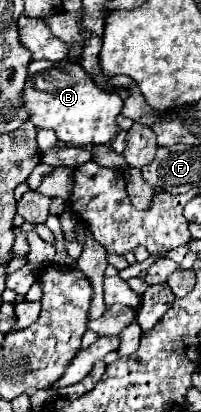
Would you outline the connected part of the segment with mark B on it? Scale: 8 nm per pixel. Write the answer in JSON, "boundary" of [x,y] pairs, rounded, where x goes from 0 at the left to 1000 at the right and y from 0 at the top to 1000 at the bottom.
{"boundary":[[[159,148],[149,182],[119,216],[119,250],[159,269],[149,294],[189,313],[259,313],[279,333],[328,352],[438,357],[547,347],[587,328],[577,284],[607,269],[617,245],[577,221],[507,221],[478,211],[448,177],[398,153],[318,148]]]}

